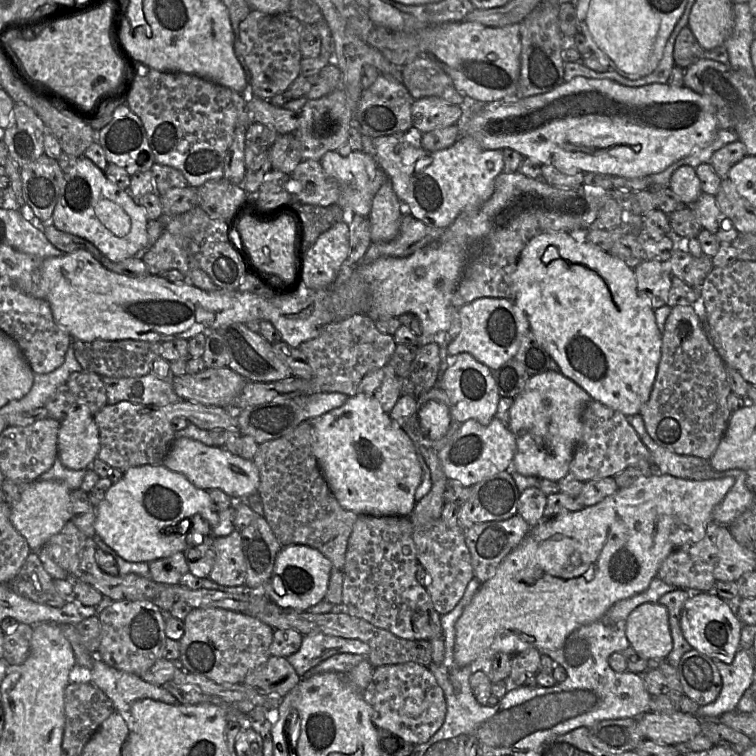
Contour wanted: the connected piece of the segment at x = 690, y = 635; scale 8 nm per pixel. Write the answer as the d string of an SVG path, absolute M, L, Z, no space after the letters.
M701 591L690 596L680 614L682 634L691 647L712 660L719 660L725 664L732 663L736 652L740 649L742 626L742 622L732 612L726 601L709 591Z

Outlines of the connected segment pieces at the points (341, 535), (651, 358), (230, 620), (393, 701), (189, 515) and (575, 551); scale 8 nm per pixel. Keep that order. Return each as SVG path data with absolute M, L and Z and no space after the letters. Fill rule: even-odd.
M303 421L286 435L259 444L253 459L260 477L258 494L262 500L264 517L282 547L291 544L307 545L319 550L330 560L331 575L325 600L334 605L340 605L348 540L358 514L344 509L334 497L319 468L313 453L313 445L314 433L311 421Z
M546 232L533 237L521 252L517 268L513 274L514 302L526 314L530 330L534 333L547 353L556 361L559 371L584 389L592 398L626 416L639 414L648 401L661 358L662 333L659 331L654 309L644 300L638 290L634 269L624 261L602 250L598 246L581 241L574 233Z
M192 608L184 622L184 634L179 640L178 665L184 671L204 676L216 683L243 683L245 676L264 663L270 655L274 630L259 619L242 612L222 608Z
M407 662L376 667L363 694L376 728L388 730L413 745L427 742L445 721L444 693L427 666Z
M143 465L143 466L137 466L137 467L131 467L127 469L123 477L115 484L112 484L112 486L109 488L109 490L106 492L106 495L104 499L95 507L95 522L94 522L94 528L97 535L101 537L101 539L113 550L115 550L123 559L129 561L129 562L151 562L153 560L159 559L159 558L165 558L168 556L173 555L177 552L184 552L185 550L197 550L197 552L200 552L201 555L206 550L212 549L212 544L214 544L214 540L216 537L212 536L211 529L216 526L218 523L218 512L215 509L215 506L210 498L209 493L204 490L196 487L193 485L184 475L172 471L168 468L166 468L164 465ZM183 520L191 520L189 521L190 524L192 524L192 529L190 532L190 526L187 523L187 532L185 533L177 533L176 528L178 527L178 524Z
M654 472L628 487L619 488L615 493L595 505L584 507L579 511L563 512L553 518L544 519L535 527L532 527L525 538L502 560L495 575L480 585L472 600L458 618L455 624L455 662L459 666L465 666L470 665L477 659L491 659L498 652L514 655L529 648L538 650L560 648L574 630L600 619L614 603L646 590L652 579L657 577L661 563L673 549L687 542L701 540L705 535L707 524L713 521L713 508L722 501L734 483L735 478L731 476L697 481Z

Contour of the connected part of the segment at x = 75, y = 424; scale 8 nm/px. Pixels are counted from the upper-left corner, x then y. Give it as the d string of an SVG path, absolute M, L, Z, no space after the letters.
M75 406L60 423L58 458L71 470L91 468L100 450L99 430L89 410Z

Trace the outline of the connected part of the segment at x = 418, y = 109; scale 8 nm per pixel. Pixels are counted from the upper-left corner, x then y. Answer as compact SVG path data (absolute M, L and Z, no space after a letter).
M438 97L422 98L412 105L413 127L421 133L457 124L463 115L460 105Z

